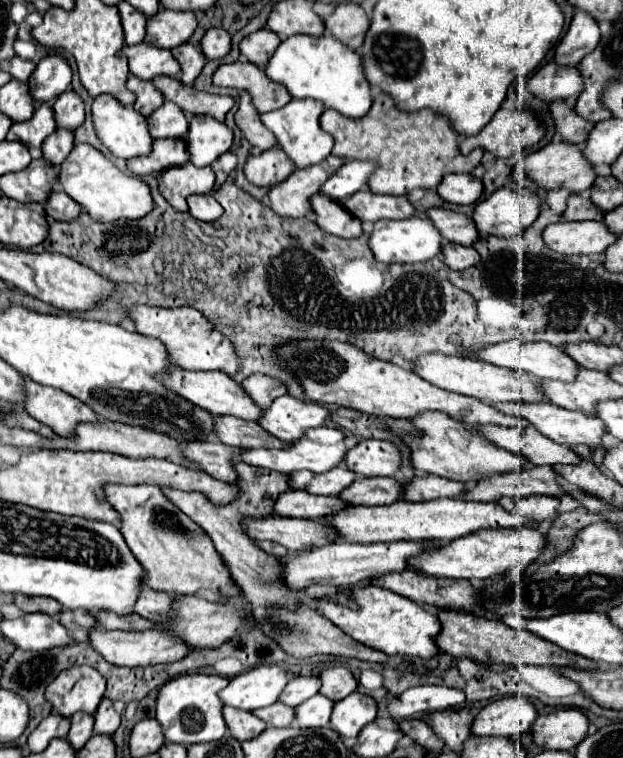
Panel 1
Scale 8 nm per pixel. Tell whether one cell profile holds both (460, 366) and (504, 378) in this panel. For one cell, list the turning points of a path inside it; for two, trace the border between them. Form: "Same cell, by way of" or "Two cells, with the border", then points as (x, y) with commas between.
Same cell, by way of (501, 380)

